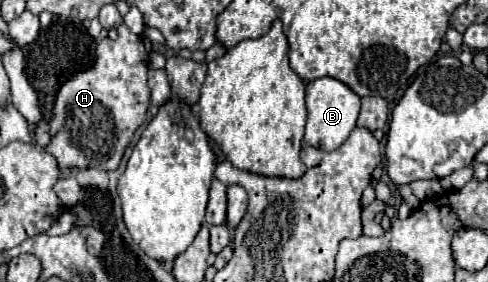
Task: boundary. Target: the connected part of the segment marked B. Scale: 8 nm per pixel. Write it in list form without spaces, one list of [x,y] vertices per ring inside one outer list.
[[[319,78],[307,84],[305,104],[307,104],[307,126],[305,126],[305,136],[303,136],[305,144],[331,152],[339,148],[347,140],[351,130],[355,128],[361,98],[347,84],[335,78]]]

